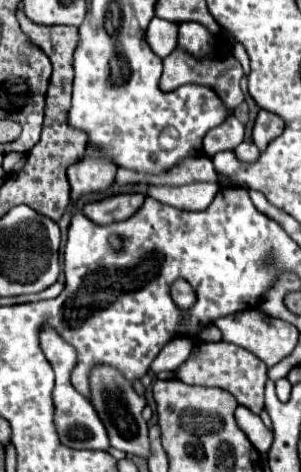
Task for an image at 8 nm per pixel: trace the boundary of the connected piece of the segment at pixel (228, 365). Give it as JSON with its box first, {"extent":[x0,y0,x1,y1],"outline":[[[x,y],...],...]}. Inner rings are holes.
{"extent":[178,342,266,414],"outline":[[[200,342],[194,346],[190,358],[178,368],[178,378],[186,384],[196,386],[218,386],[234,394],[238,404],[248,406],[254,414],[264,410],[264,384],[266,384],[266,364],[252,352],[234,346],[230,342]]]}

